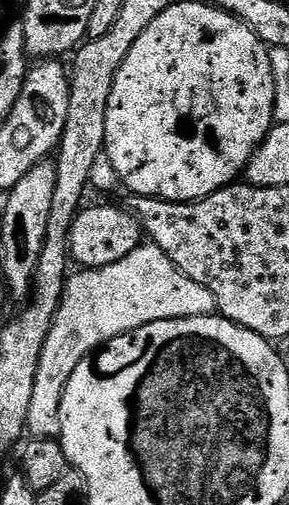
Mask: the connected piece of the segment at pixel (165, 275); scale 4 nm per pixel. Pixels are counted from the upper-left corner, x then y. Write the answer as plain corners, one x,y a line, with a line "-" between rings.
152,244
137,246
135,252
123,256
123,260
110,266
98,270
81,268
76,272
68,275
57,315
43,344
43,354
39,356
39,370
35,372
35,388
31,391
31,406
27,408
27,430
34,438
60,439
59,404
63,400
67,380
71,380
71,372
75,372
79,360
92,354
104,342
129,330
135,330
143,324
172,318
204,318
217,310
215,296
211,296
211,292
207,292
203,284
195,284
195,280
179,272
179,268
175,268
172,260

